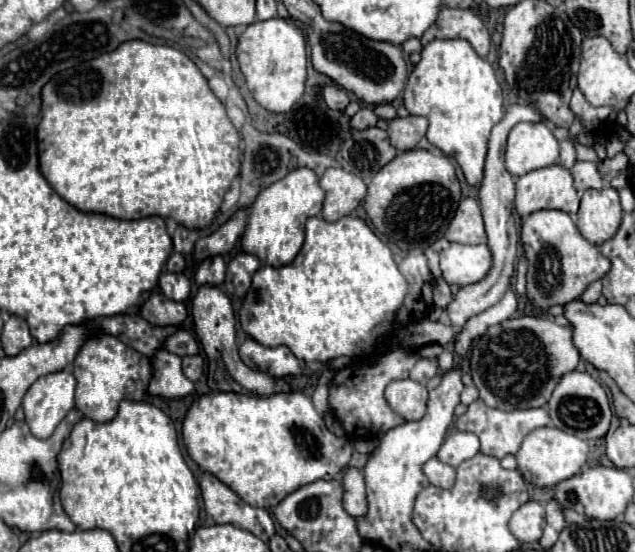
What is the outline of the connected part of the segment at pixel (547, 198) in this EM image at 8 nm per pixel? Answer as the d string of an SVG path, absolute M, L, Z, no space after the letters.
M559 165L529 171L515 181L515 211L527 217L533 211L559 209L577 213L579 195L573 189L573 177Z

